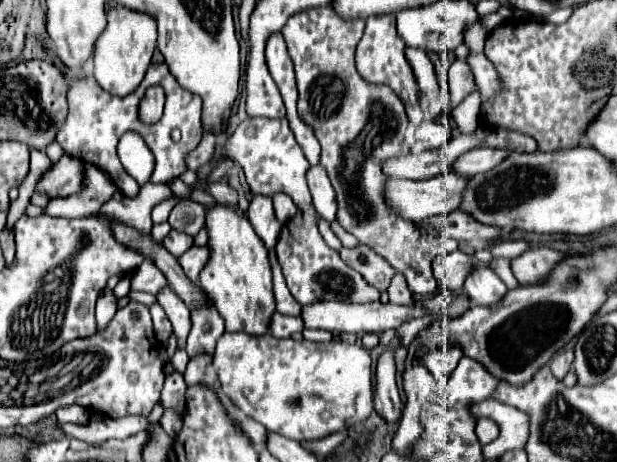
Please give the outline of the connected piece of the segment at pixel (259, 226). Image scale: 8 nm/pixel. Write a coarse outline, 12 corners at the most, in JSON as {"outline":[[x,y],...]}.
{"outline":[[254,196],[246,218],[268,250],[274,250],[282,224],[272,198]]}

